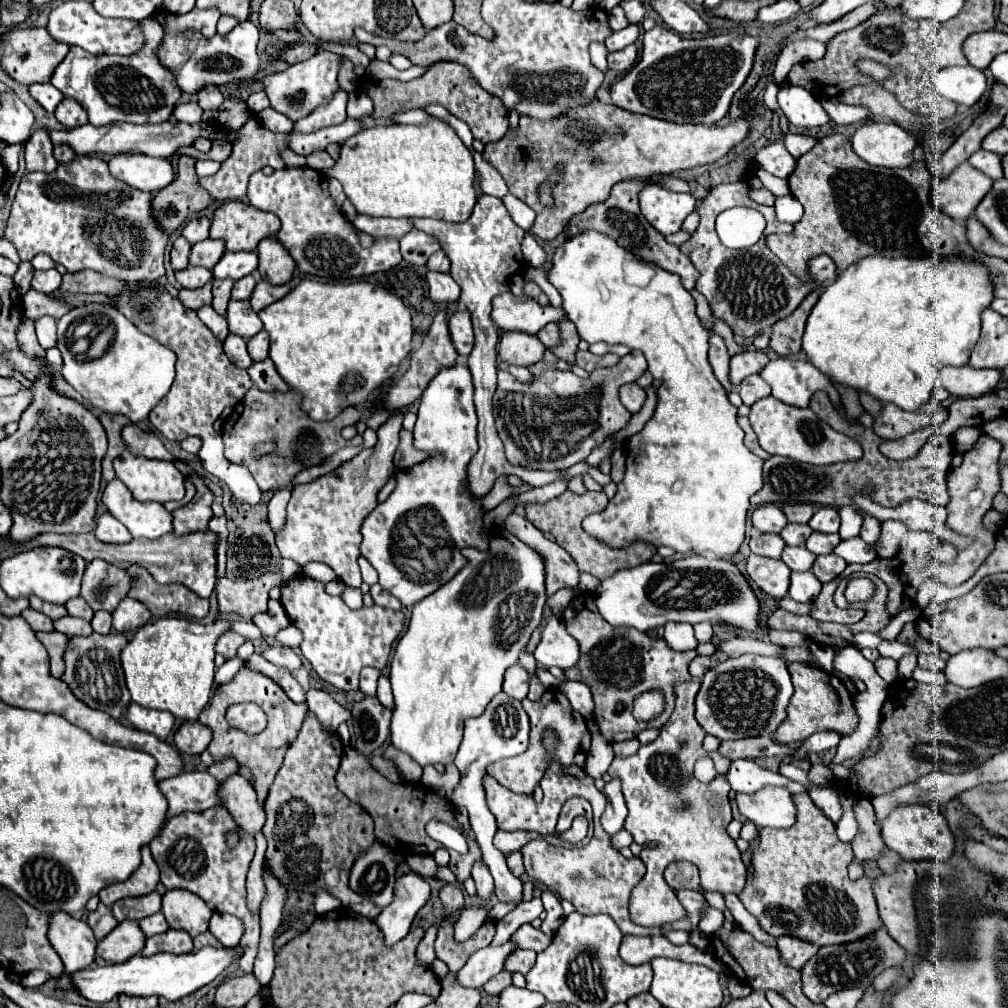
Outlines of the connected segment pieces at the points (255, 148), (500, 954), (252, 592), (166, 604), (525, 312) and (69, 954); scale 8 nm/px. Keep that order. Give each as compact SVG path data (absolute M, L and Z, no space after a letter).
M252 116L244 128L240 128L238 132L242 132L242 140L238 140L238 144L234 144L232 156L228 160L222 162L222 168L208 178L200 178L202 188L206 188L210 192L210 196L218 202L226 202L226 200L240 200L246 196L246 186L248 186L248 178L262 170L264 166L272 166L274 170L282 168L282 158L280 158L280 150L286 148L286 134L274 134L270 130L266 130L260 120L256 116Z
M508 940L502 946L486 946L478 952L474 952L468 958L468 964L456 974L460 984L482 988L492 976L496 976L504 968L504 960L510 952L514 952L518 946Z
M226 516L212 518L210 528L220 534L218 542L218 606L222 614L236 614L242 620L252 620L254 614L266 610L268 602L268 592L274 586L282 584L282 574L280 572L268 572L262 574L260 578L248 580L248 582L234 582L225 576L226 568Z
M128 568L134 588L130 598L144 602L154 618L164 618L168 614L182 614L188 618L204 618L210 610L210 600L196 596L184 584L158 584L146 568Z
M512 292L500 294L492 304L492 320L500 330L520 330L528 334L540 332L550 322L560 322L564 318L562 308L540 306L534 298L514 296Z
M66 912L52 914L48 938L62 958L66 974L88 968L96 958L96 938L92 928Z

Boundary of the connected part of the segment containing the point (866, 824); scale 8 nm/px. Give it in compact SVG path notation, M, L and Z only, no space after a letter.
M859 798L854 805L854 816L858 822L858 834L852 840L852 850L854 858L858 862L862 860L876 860L880 856L880 850L886 848L882 844L880 836L880 826L876 824L876 814L870 799Z

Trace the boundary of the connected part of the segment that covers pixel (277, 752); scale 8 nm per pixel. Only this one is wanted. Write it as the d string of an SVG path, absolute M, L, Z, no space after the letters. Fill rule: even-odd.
M242 666L236 672L236 676L232 678L232 682L222 684L222 686L216 688L214 698L202 710L198 720L202 724L210 726L212 732L214 732L214 738L212 738L212 742L208 746L208 750L214 756L214 760L222 760L222 758L226 758L230 754L230 756L234 756L238 760L238 764L248 766L254 772L254 778L256 778L254 788L258 792L258 800L264 802L268 786L274 782L274 776L276 776L276 772L282 766L282 758L284 758L282 752L286 750L290 740L294 740L294 736L298 734L298 728L302 726L302 716L304 714L306 714L306 704L294 704L284 694L284 690L278 684L274 684L272 678L250 670L248 666ZM238 702L256 702L266 712L268 726L266 726L264 732L260 732L260 734L244 734L242 730L228 726L226 710L228 710L228 706L238 704Z

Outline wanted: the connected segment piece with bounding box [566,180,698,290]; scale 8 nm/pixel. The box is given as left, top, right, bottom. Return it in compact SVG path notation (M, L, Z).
M628 180L628 182L616 184L606 202L592 204L592 208L586 208L582 214L574 216L568 222L566 230L568 230L570 236L576 236L576 234L580 234L584 230L598 230L602 234L608 234L618 244L622 244L626 250L630 250L634 256L638 256L638 258L642 258L646 262L654 262L654 264L658 264L660 268L664 268L664 270L668 270L672 274L678 274L680 280L682 280L682 286L688 288L688 290L694 290L694 280L698 278L698 270L680 252L678 246L668 244L664 240L664 236L642 218L642 212L640 212L640 206L638 206L638 192L644 186L646 186L646 182L640 182L640 180Z

